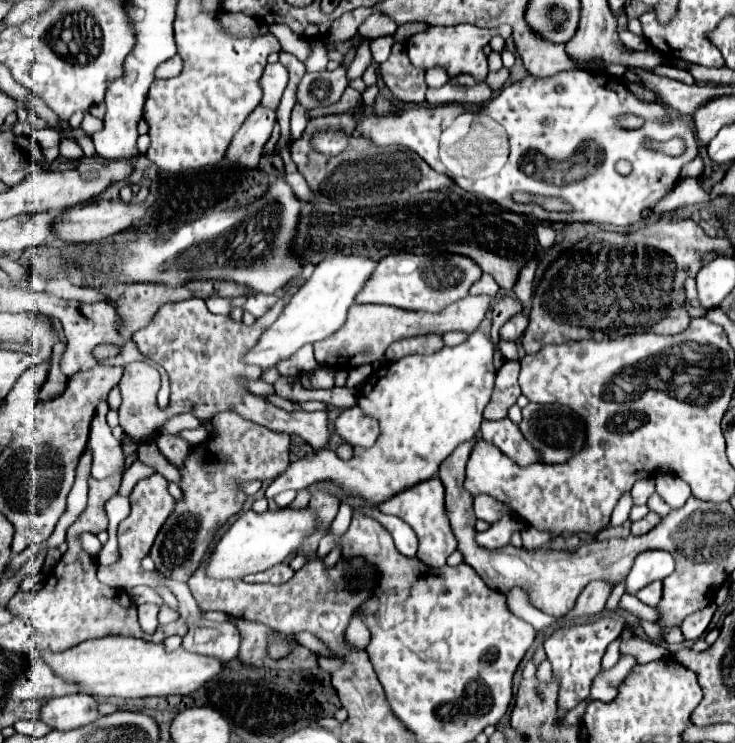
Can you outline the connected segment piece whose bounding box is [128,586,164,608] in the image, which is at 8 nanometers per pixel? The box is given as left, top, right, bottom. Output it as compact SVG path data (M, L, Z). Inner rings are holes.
M136 586L134 590L128 590L128 594L130 594L130 598L134 598L134 602L136 604L144 604L144 602L152 602L152 604L156 604L158 608L160 606L164 606L164 600L150 588L150 586Z

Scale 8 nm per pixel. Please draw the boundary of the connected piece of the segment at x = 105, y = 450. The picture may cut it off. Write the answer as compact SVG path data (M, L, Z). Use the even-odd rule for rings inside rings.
M100 400L96 406L88 440L88 448L92 450L92 470L90 470L92 478L106 478L110 472L120 468L124 460L120 442L112 436L106 424L106 414L108 414L108 402Z

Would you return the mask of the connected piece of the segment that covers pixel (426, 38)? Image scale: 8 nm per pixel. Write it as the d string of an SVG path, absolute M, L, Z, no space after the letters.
M430 26L424 32L418 32L410 36L410 46L408 46L408 56L410 62L422 70L428 70L430 66L446 66L448 76L458 76L458 74L488 74L488 60L482 48L490 42L492 36L498 36L498 28L478 28L478 26Z

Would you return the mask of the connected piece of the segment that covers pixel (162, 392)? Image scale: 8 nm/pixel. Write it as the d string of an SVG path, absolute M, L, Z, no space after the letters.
M156 366L156 370L158 370L160 376L162 376L162 386L160 386L160 390L158 390L158 406L160 406L160 408L166 408L166 406L168 406L168 398L170 398L168 374L166 374L166 370L162 370L160 366Z

